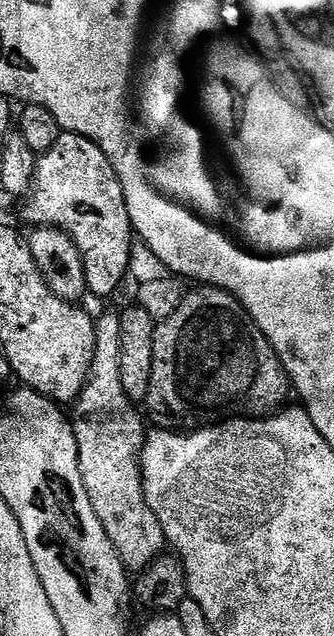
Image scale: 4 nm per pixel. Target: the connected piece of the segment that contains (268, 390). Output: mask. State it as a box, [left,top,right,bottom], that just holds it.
[147,287,289,431]

